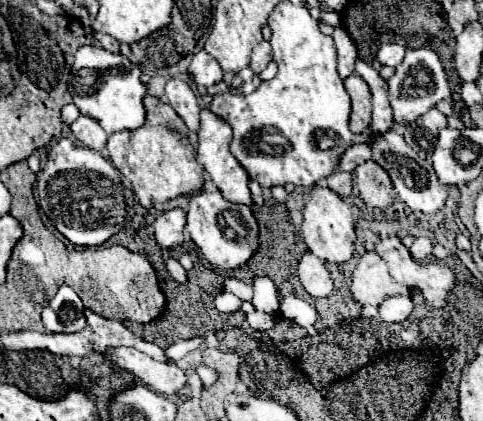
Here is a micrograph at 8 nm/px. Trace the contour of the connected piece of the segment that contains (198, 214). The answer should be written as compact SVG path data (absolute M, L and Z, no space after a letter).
M208 188L190 198L186 230L212 266L238 268L250 260L252 248L258 248L258 224L252 216L252 210L244 204L224 200L218 188Z

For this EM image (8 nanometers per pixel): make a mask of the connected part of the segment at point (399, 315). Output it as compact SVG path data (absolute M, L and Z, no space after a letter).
M390 296L378 306L378 312L384 322L402 322L412 312L412 300L408 296Z

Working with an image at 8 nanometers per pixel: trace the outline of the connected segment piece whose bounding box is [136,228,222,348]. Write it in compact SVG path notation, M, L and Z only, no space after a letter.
M142 228L138 230L138 246L140 250L144 250L146 258L150 260L150 264L154 266L156 270L156 276L160 280L160 288L162 292L166 294L166 312L164 316L160 316L158 320L152 320L150 324L144 326L144 340L146 342L154 342L158 344L160 348L168 348L170 344L182 340L182 338L194 338L194 336L206 336L210 332L218 332L222 328L222 314L216 310L214 306L214 298L216 298L216 290L212 288L212 276L216 274L212 268L204 266L202 262L198 262L198 278L194 280L188 280L184 284L172 280L172 276L166 272L164 268L164 258L162 258L162 252L160 252L160 246L158 242L154 240L154 234L152 230L148 228Z

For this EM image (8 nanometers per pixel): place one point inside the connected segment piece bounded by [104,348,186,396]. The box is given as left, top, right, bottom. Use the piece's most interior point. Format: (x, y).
(165, 378)

